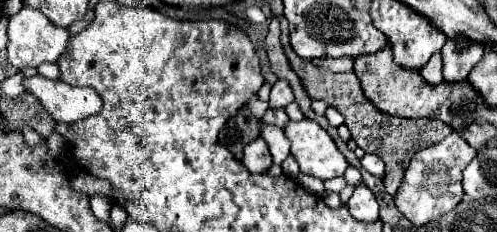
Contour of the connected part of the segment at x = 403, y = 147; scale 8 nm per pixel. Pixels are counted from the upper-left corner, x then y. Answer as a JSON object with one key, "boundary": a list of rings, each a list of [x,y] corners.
{"boundary":[[[277,16],[277,20],[281,22],[281,44],[283,44],[283,50],[289,58],[289,64],[291,68],[295,70],[295,74],[301,78],[307,94],[313,98],[313,100],[323,100],[327,102],[329,106],[337,108],[337,112],[345,118],[345,126],[349,128],[351,132],[351,138],[357,142],[359,148],[363,148],[367,154],[375,154],[379,156],[385,166],[387,166],[387,174],[383,176],[383,184],[385,184],[385,192],[395,198],[397,192],[399,192],[399,186],[401,186],[401,180],[405,176],[405,170],[413,158],[413,154],[417,154],[419,150],[431,146],[431,144],[437,144],[439,140],[443,140],[445,136],[449,136],[453,132],[451,126],[447,126],[445,122],[441,120],[421,120],[421,118],[397,118],[397,116],[391,116],[391,114],[385,114],[381,110],[377,110],[373,106],[373,102],[363,94],[363,88],[361,88],[361,82],[359,78],[355,76],[355,72],[345,72],[345,74],[335,74],[335,72],[329,72],[329,70],[321,70],[317,66],[313,66],[309,60],[303,60],[299,58],[291,44],[289,44],[289,34],[287,34],[287,20],[285,16]]]}

